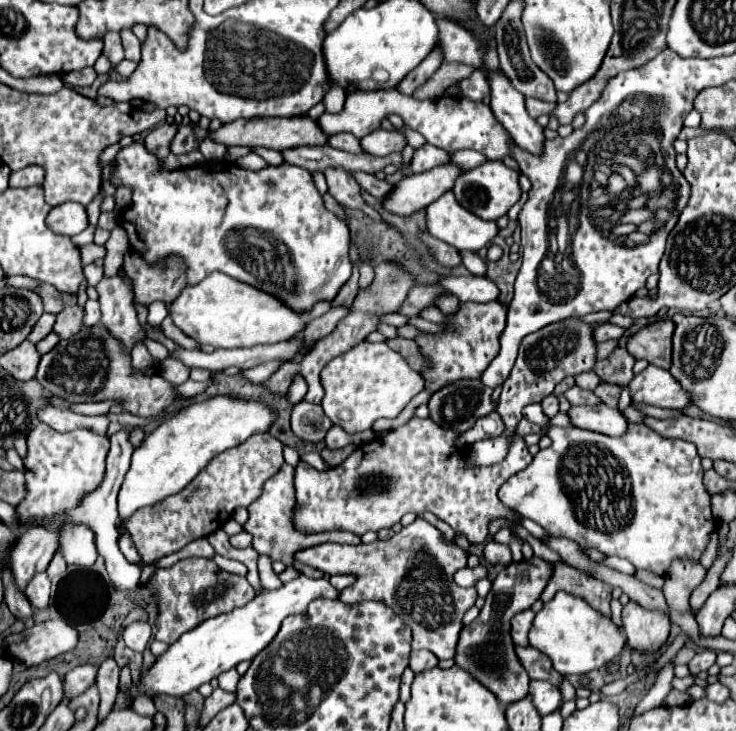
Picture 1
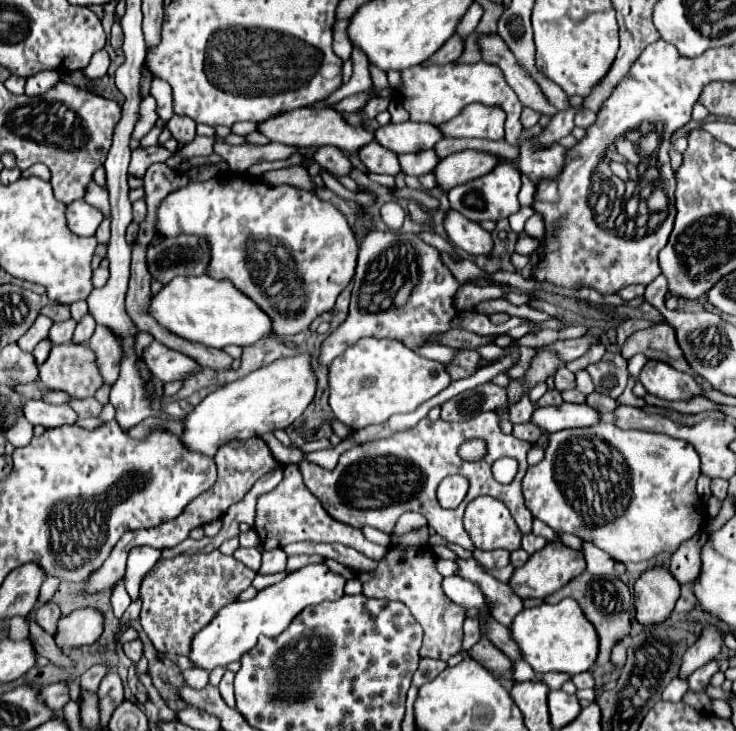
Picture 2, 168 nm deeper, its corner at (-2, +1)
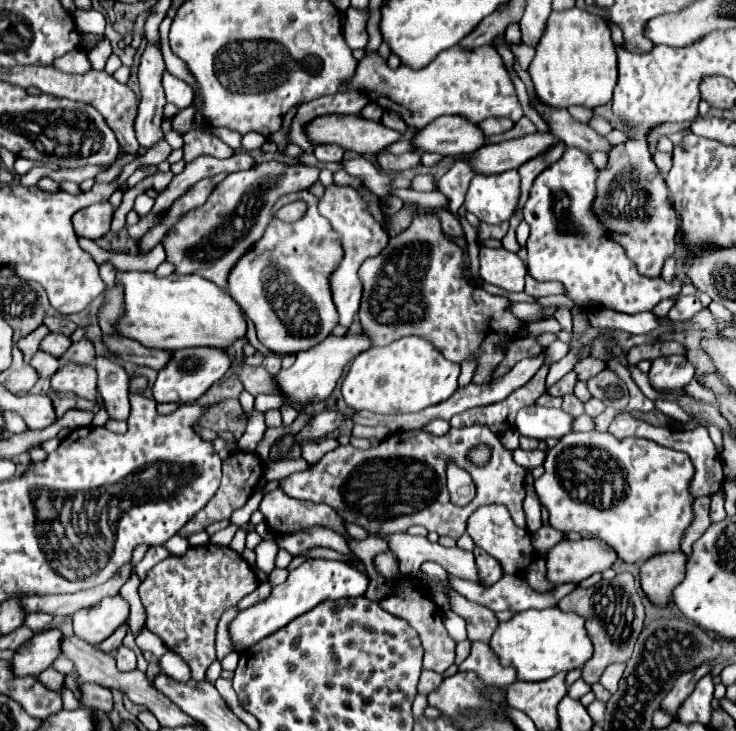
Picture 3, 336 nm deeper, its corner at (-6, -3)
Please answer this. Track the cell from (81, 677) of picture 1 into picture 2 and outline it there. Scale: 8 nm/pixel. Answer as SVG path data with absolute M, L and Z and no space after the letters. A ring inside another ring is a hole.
M57 682L57 684L47 684L47 686L41 686L39 690L39 696L43 700L43 704L55 712L61 712L63 706L69 702L69 694L67 694L67 686Z

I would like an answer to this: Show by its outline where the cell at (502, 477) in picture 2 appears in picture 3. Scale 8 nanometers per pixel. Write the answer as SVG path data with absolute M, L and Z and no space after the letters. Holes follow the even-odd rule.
M517 448L517 450L513 452L515 462L517 462L519 466L523 466L523 468L535 468L535 466L541 466L541 464L545 462L545 456L547 456L547 452L543 452L543 450L531 450L531 452L525 452L525 450Z

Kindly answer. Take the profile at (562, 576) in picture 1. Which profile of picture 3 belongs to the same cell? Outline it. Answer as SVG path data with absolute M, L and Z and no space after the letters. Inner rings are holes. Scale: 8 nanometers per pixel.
M629 572L617 574L613 580L603 580L595 586L581 588L577 586L571 594L559 600L557 604L563 612L575 612L585 618L585 626L589 632L589 638L595 646L593 658L583 666L583 680L589 684L597 684L603 670L613 662L627 662L633 654L635 640L643 628L645 612L641 604L641 596L635 588L635 580Z

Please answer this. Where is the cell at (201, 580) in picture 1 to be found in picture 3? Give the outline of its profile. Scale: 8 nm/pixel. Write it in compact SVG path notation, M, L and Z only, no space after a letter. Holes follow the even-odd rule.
M205 544L199 548L189 548L183 556L169 556L163 562L159 562L141 582L139 596L147 612L147 628L153 634L157 634L169 650L179 654L189 664L193 672L193 680L201 682L205 680L205 670L215 660L215 628L221 614L227 608L235 606L243 596L251 594L257 586L259 586L259 580L255 572L237 552L225 546Z

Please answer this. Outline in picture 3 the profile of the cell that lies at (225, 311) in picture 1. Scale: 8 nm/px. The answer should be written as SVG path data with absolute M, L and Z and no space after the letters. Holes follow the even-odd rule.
M119 272L117 282L125 288L125 314L117 330L147 348L209 346L225 350L247 334L247 322L237 302L223 288L197 274L157 278L153 272Z

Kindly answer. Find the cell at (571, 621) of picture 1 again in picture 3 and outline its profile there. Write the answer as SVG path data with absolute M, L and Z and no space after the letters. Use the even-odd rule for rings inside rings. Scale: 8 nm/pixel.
M555 608L525 610L511 620L501 622L491 638L491 650L497 654L503 666L515 666L519 680L541 682L559 672L571 672L583 668L589 656L593 656L593 644L585 630L585 620L573 612L561 612Z

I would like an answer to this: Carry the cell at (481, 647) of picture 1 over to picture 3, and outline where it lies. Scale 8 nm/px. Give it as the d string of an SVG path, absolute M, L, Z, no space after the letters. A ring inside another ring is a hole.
M581 538L577 542L573 540L561 540L555 548L551 548L547 552L547 580L553 584L553 586L559 586L559 584L579 584L583 580L587 580L591 574L595 572L603 572L607 568L611 568L611 564L615 562L617 554L605 546L605 542L601 540L587 540L587 538Z

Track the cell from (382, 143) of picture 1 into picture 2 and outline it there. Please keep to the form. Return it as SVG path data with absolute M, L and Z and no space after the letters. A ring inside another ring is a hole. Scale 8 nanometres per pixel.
M407 120L401 124L381 126L375 132L375 140L397 154L403 154L403 152L419 152L435 148L435 144L443 140L443 134L435 124Z

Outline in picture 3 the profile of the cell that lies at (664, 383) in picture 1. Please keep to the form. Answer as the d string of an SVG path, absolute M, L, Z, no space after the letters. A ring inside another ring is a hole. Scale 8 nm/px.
M663 356L651 362L649 382L657 392L683 390L695 376L695 366L685 356Z

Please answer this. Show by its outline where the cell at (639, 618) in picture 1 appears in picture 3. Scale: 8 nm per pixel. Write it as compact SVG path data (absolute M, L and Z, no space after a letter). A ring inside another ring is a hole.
M669 552L641 566L641 588L655 608L665 608L673 600L673 588L685 578L685 562L683 552Z

